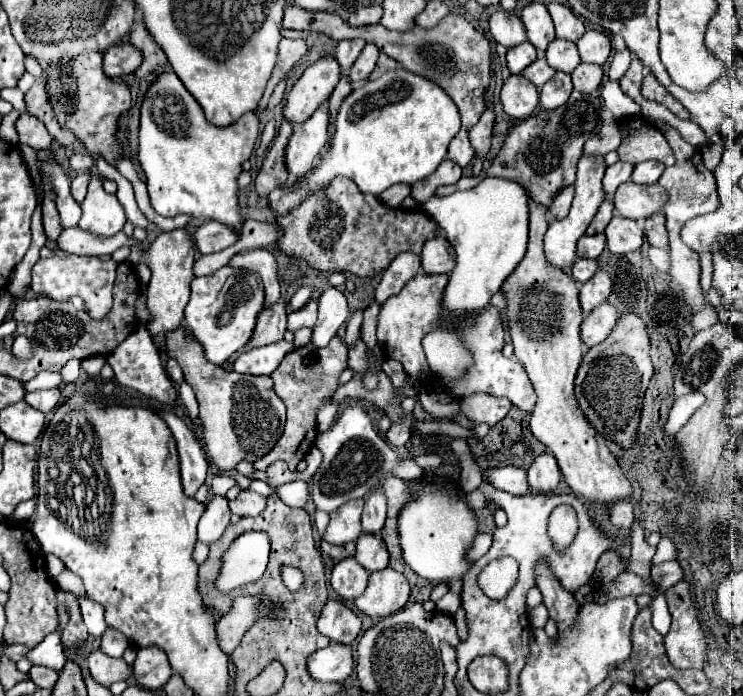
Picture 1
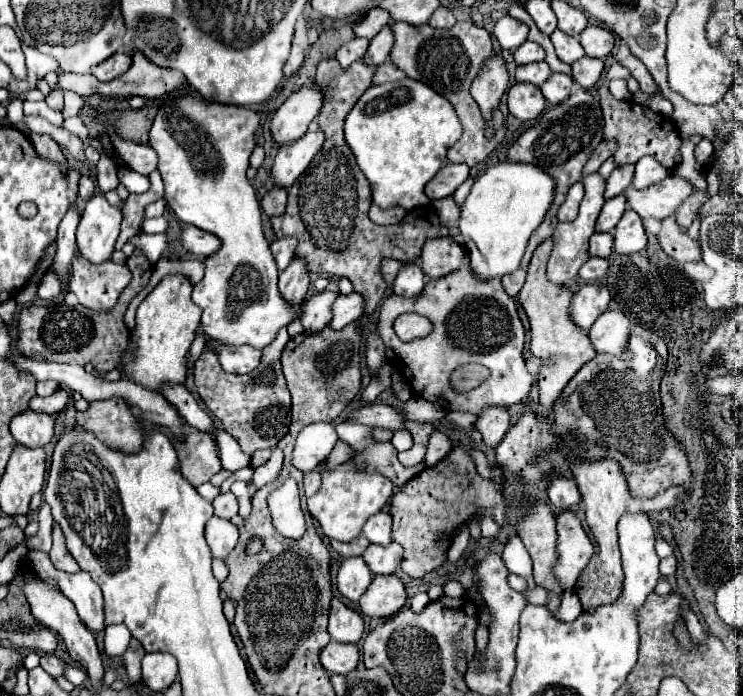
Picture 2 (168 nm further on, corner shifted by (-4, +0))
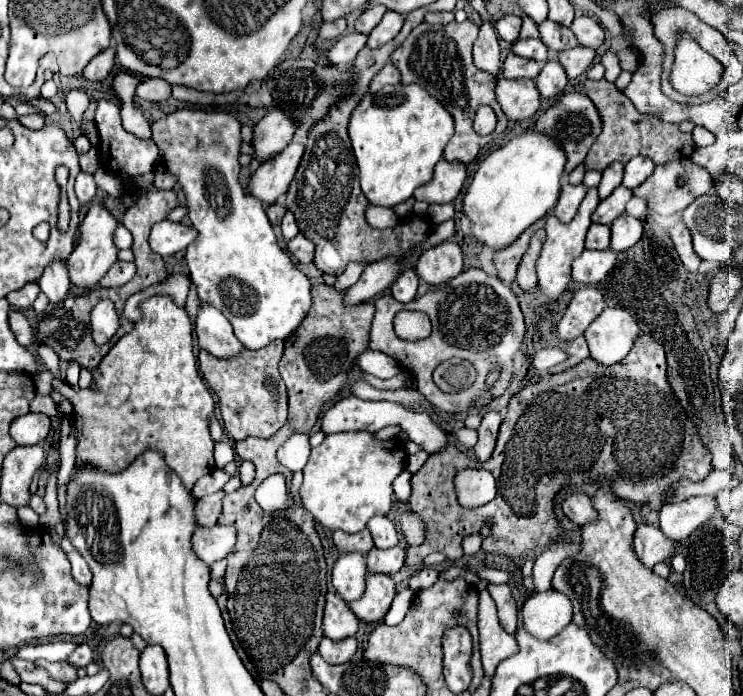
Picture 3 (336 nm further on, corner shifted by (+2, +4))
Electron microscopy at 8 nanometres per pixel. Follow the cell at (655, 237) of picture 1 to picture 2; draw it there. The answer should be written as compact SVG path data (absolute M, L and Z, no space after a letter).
M669 216L663 220L663 226L661 226L661 232L657 238L659 238L661 248L681 264L701 260L699 242L689 238L689 234L677 224L675 216Z

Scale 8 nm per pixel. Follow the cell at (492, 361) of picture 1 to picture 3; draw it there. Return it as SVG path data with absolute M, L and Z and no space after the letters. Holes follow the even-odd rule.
M469 268L469 270L461 272L459 276L455 276L453 280L439 284L439 286L429 286L429 284L423 286L423 284L425 282L421 282L421 288L419 288L419 294L415 296L415 300L411 300L407 304L399 304L391 296L377 298L375 318L373 318L371 332L369 332L369 348L385 352L389 356L395 356L395 360L407 372L415 374L417 390L443 412L451 412L451 414L469 412L477 406L479 396L483 392L491 392L491 398L499 398L509 388L509 384L515 376L513 360L515 360L517 352L521 350L521 342L523 342L523 334L525 334L523 314L519 310L515 292L509 286L505 286L499 278L489 276L479 268ZM403 308L419 310L429 316L429 320L433 322L433 332L429 338L417 340L417 342L403 342L395 336L393 318ZM453 356L475 364L477 380L469 390L445 394L435 386L431 374L437 364L441 364L443 360L449 360ZM493 370L499 372L499 378L495 380L495 384L487 386L485 384L487 376Z

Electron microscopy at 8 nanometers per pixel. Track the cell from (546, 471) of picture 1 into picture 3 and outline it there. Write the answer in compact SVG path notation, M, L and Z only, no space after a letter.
M569 492L563 496L563 502L561 502L561 508L565 512L565 516L569 520L573 520L575 524L583 526L591 520L597 518L593 506L591 506L591 498L583 492Z

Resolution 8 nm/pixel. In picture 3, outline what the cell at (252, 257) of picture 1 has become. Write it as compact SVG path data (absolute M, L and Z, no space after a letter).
M287 212L287 214L285 214L285 218L283 218L283 222L281 222L281 234L283 234L285 242L293 240L293 238L299 234L299 228L297 228L295 218L291 216L291 212Z

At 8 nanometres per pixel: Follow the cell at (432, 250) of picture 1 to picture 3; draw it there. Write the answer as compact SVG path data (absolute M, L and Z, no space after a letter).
M445 240L425 250L415 266L415 272L427 284L445 284L463 272L463 252L453 240Z

